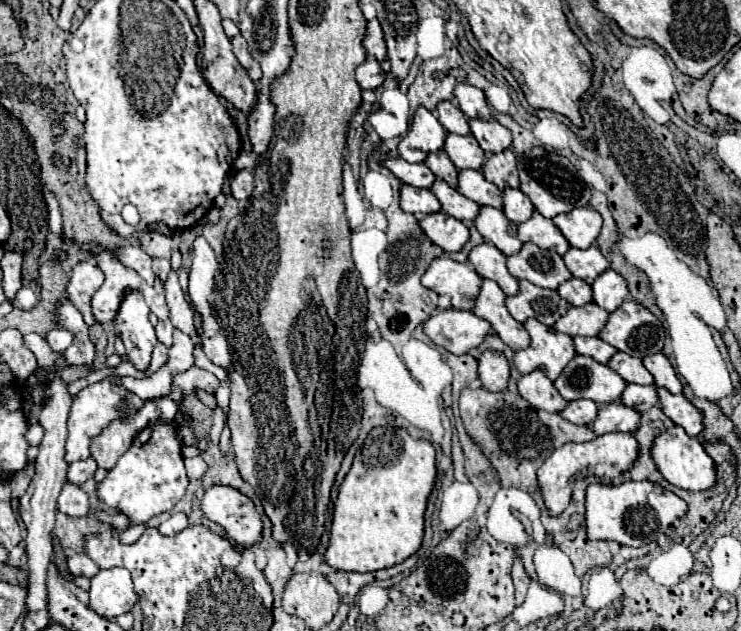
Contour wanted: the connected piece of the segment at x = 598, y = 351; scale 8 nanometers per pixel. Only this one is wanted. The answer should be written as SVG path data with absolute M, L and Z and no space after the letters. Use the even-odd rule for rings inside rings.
M575 336L573 338L573 344L575 344L575 350L577 354L585 354L585 356L591 356L595 358L597 362L601 364L607 364L609 358L617 352L611 344L603 342L601 338L593 336L593 338L583 338L583 336Z

